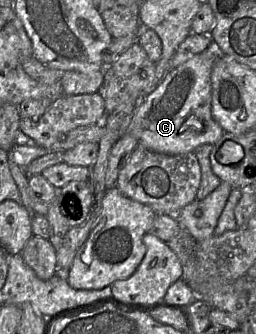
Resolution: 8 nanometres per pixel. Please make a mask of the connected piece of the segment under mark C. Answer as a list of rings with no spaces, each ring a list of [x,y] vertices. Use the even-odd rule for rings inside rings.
[[[209,49],[170,69],[157,86],[140,100],[126,133],[135,137],[146,149],[169,155],[194,153],[201,145],[215,145],[225,132],[211,110],[211,71],[220,55]]]

